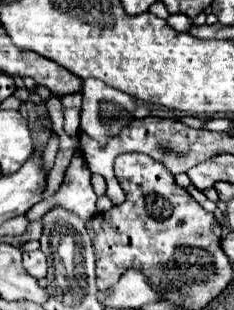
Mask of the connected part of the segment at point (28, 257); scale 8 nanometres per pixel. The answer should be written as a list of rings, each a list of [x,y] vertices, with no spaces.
[[[42,250],[24,252],[24,268],[26,268],[34,278],[44,278],[48,264],[46,264],[46,256],[42,254]]]

